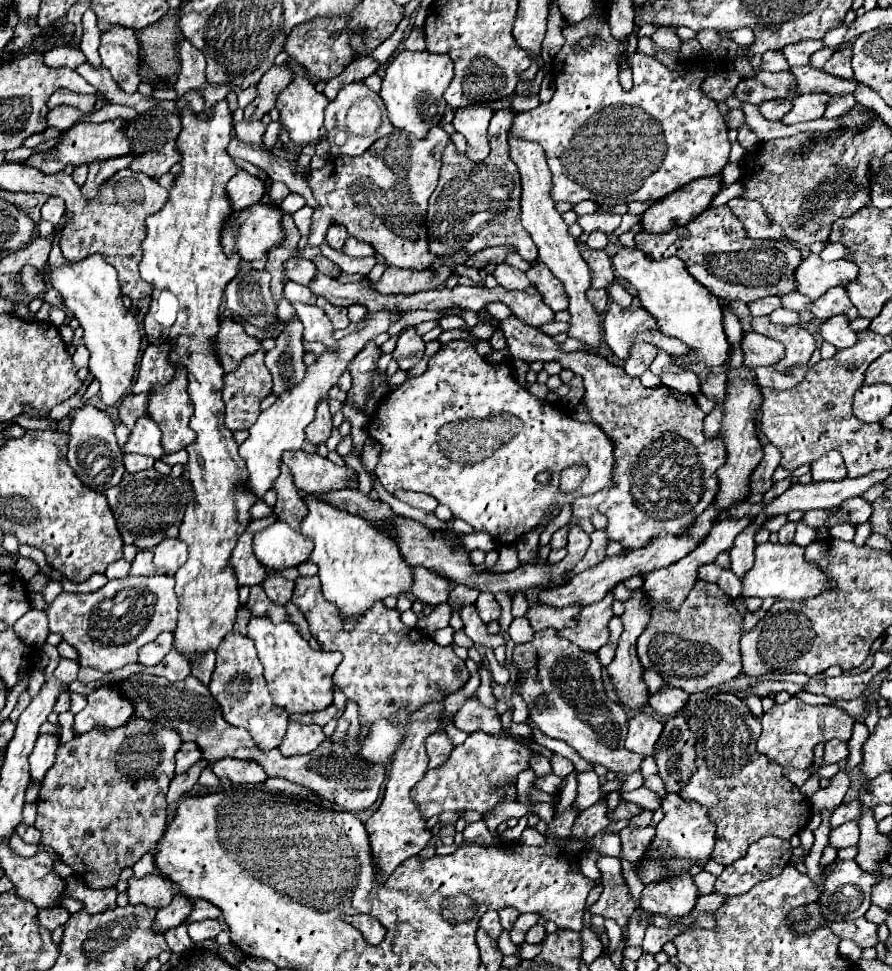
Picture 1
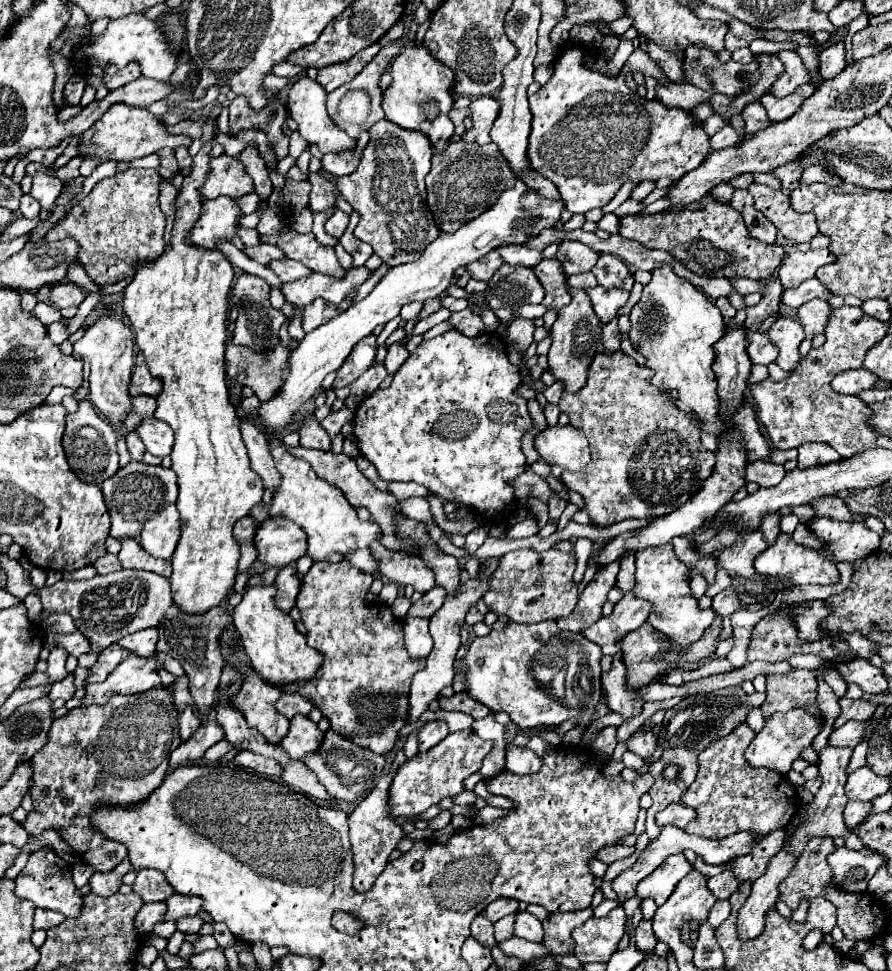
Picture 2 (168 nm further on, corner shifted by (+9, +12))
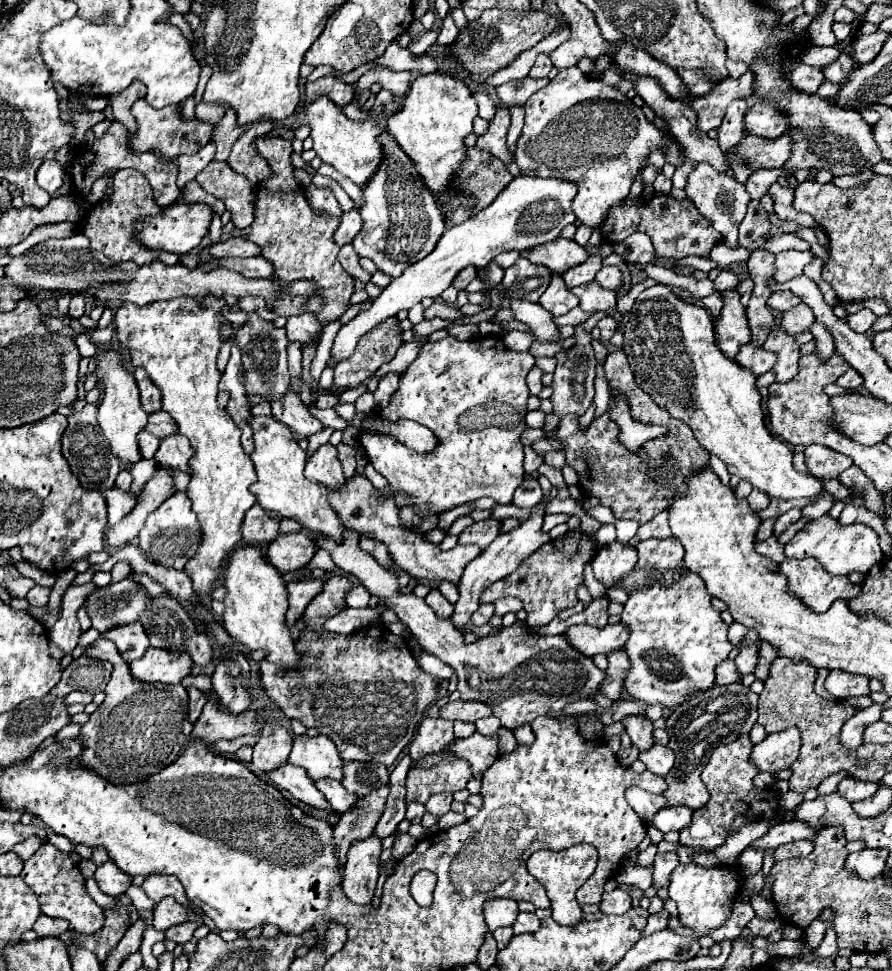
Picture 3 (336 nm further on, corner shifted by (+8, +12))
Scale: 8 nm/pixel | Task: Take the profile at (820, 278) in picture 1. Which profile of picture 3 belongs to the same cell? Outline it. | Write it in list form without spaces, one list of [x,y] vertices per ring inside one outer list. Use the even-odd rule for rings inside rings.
[[[786,250],[786,252],[776,254],[776,276],[774,276],[774,280],[782,284],[782,282],[788,282],[788,280],[800,276],[804,272],[804,266],[810,264],[814,258],[816,256],[812,250],[808,250],[808,252]]]

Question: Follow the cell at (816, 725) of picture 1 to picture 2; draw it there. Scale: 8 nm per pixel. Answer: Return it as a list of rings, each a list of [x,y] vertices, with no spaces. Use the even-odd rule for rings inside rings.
[[[793,708],[789,712],[779,712],[765,720],[763,730],[755,736],[751,746],[745,752],[745,758],[751,766],[763,766],[769,770],[775,770],[779,774],[787,774],[791,770],[791,764],[799,758],[799,752],[807,748],[807,744],[813,742],[813,738],[821,732],[823,720],[807,716],[803,708]]]

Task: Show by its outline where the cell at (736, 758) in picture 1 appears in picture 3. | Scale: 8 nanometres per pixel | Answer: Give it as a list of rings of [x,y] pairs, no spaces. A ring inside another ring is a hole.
[[[748,734],[740,736],[738,740],[726,746],[718,746],[714,750],[708,766],[702,772],[702,782],[710,792],[710,800],[706,802],[704,808],[694,810],[692,824],[688,828],[682,828],[680,832],[680,844],[714,850],[722,846],[728,836],[736,834],[740,826],[754,824],[760,820],[776,820],[786,812],[780,806],[780,800],[778,800],[780,796],[772,786],[770,788],[754,786],[758,768],[750,764],[750,752],[752,752],[752,740]]]

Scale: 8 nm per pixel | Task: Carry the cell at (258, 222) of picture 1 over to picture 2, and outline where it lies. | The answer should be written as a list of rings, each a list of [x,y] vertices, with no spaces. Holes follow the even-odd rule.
[[[215,198],[205,200],[197,224],[187,234],[187,244],[197,248],[215,248],[215,238],[231,238],[237,234],[237,218],[241,210],[235,200]]]

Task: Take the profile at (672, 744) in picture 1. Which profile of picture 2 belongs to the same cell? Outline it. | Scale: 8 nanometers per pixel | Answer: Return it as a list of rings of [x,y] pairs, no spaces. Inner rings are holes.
[[[731,686],[731,688],[723,688],[717,692],[705,694],[705,698],[701,696],[701,698],[681,700],[675,708],[669,710],[669,712],[681,712],[687,708],[687,722],[681,726],[681,724],[677,724],[677,720],[673,716],[673,720],[665,720],[661,726],[659,744],[663,746],[663,756],[649,766],[649,772],[655,776],[655,784],[649,792],[649,796],[653,798],[653,806],[647,810],[647,832],[645,834],[649,840],[655,840],[661,830],[655,822],[655,814],[673,802],[681,802],[683,792],[687,792],[687,788],[695,780],[695,776],[699,772],[697,756],[707,748],[707,744],[713,744],[713,742],[729,736],[733,732],[733,728],[737,728],[739,724],[745,722],[749,710],[761,706],[763,700],[765,700],[765,694],[759,694],[759,692],[745,694],[745,690],[741,686]]]

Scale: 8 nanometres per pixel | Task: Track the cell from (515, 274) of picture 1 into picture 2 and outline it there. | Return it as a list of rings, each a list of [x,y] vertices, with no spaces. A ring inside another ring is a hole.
[[[489,252],[489,256],[483,256],[483,260],[477,260],[477,262],[471,262],[467,264],[467,272],[471,274],[471,278],[475,280],[485,280],[489,282],[491,276],[495,274],[495,268],[499,268],[499,264],[503,264],[499,252]]]

